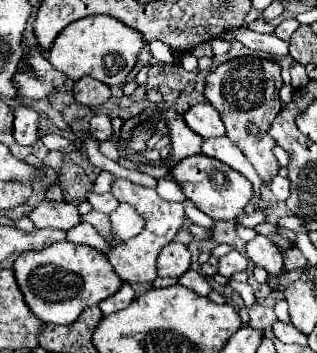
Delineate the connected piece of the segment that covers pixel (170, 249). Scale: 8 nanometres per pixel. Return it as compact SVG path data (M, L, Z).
M169 243L157 259L159 277L181 277L189 269L189 261L191 257L183 243Z

